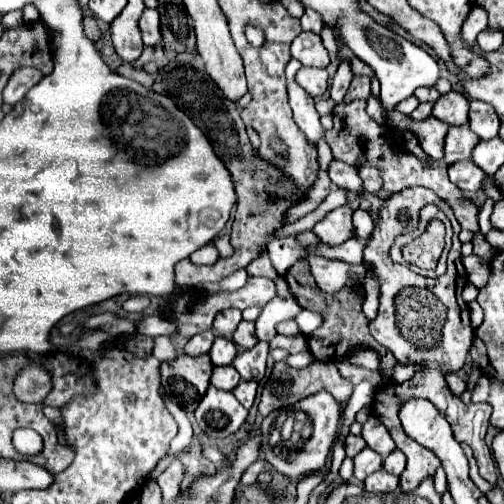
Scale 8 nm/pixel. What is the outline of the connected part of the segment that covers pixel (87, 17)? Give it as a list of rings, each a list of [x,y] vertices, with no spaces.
[[[84,5],[84,19],[82,19],[82,25],[84,25],[84,33],[86,37],[92,41],[92,43],[98,43],[100,41],[100,27],[98,27],[98,21],[94,19],[94,15],[90,13],[90,9]]]

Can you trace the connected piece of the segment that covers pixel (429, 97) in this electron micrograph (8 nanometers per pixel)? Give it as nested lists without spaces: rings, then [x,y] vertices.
[[[420,87],[414,91],[414,95],[418,101],[430,101],[430,103],[434,103],[440,97],[440,93],[434,87]]]

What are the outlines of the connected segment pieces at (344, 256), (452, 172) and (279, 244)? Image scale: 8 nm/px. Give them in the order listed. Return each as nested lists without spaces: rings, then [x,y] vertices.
[[[356,237],[344,241],[338,247],[330,247],[330,245],[320,241],[316,245],[316,251],[326,259],[340,259],[340,261],[346,261],[346,263],[364,263],[364,253],[362,253],[364,245],[366,245],[366,241],[356,239]]]
[[[470,159],[448,167],[448,175],[450,175],[450,181],[456,187],[460,187],[464,193],[476,193],[482,187],[482,181],[486,177],[486,173]]]
[[[294,236],[271,241],[267,245],[267,252],[272,265],[274,265],[274,269],[280,275],[286,275],[286,271],[296,261],[300,261],[302,257],[306,257],[304,247],[298,243]]]

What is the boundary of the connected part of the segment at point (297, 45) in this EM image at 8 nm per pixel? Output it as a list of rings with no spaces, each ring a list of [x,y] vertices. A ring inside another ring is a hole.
[[[302,31],[294,41],[292,41],[292,57],[298,59],[304,67],[328,67],[330,65],[330,55],[326,47],[322,45],[320,35]]]

